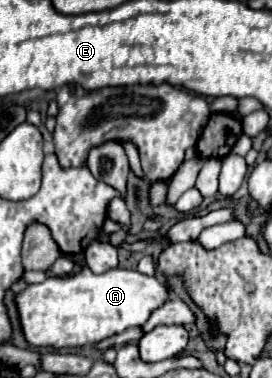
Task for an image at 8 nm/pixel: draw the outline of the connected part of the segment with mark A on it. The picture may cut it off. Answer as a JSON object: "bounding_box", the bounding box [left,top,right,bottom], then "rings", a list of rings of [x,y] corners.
{"bounding_box":[16,266,172,348],"rings":[[[82,266],[74,276],[48,276],[42,284],[26,286],[24,292],[16,294],[16,304],[24,336],[32,346],[82,348],[122,334],[126,328],[144,326],[150,314],[170,298],[172,286],[162,278],[124,268],[94,274]]]}

